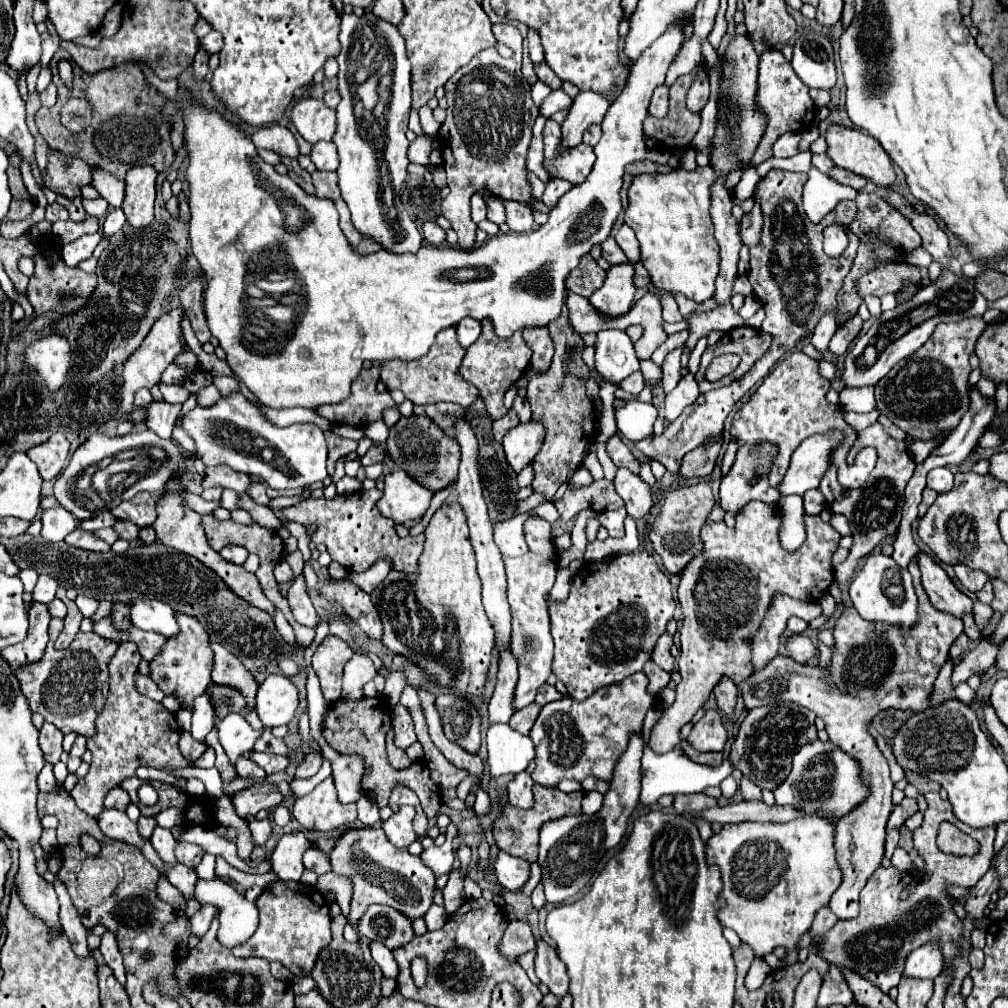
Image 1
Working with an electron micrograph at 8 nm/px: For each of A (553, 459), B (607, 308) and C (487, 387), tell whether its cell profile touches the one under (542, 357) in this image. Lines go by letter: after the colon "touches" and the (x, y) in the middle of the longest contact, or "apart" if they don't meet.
A: touches (552, 355)
B: apart
C: touches (528, 348)

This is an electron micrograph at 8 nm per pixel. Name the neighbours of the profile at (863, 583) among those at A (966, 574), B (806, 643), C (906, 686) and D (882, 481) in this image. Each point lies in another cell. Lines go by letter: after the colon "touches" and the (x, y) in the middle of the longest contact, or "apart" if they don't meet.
A: apart
B: apart
C: touches (889, 623)
D: touches (859, 568)

